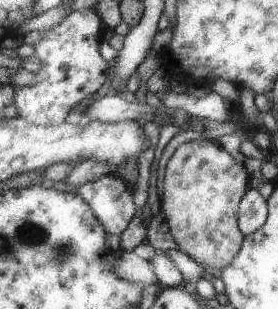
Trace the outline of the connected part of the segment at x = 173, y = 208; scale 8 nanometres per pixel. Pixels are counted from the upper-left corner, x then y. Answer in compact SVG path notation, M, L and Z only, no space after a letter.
M198 139L178 147L167 166L160 204L181 250L210 269L230 266L248 237L240 224L240 211L252 181L244 162L236 162L216 140Z

